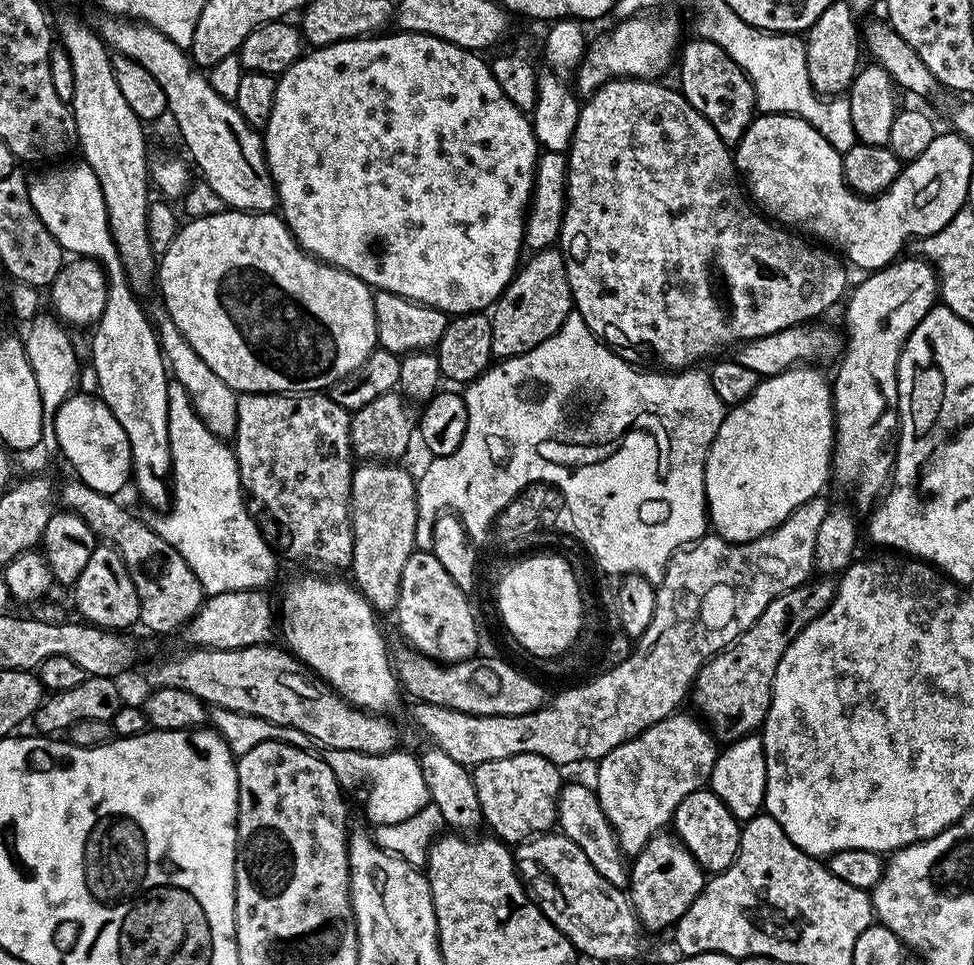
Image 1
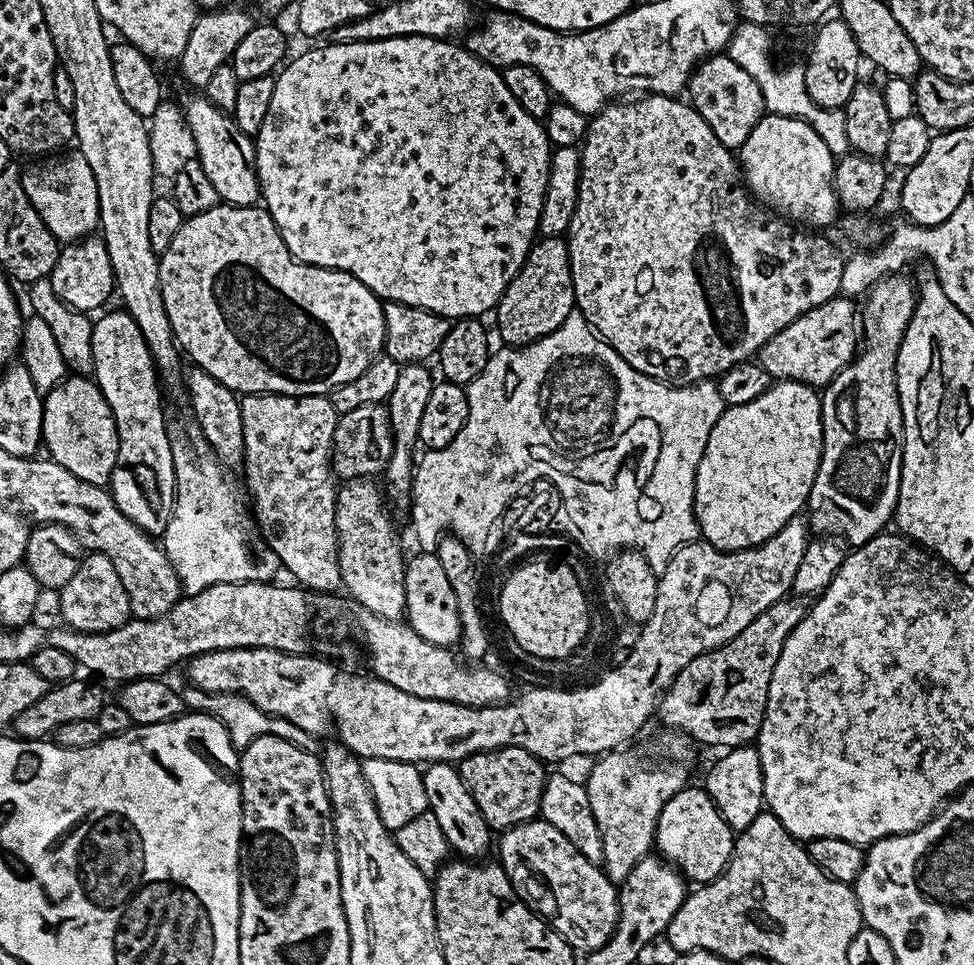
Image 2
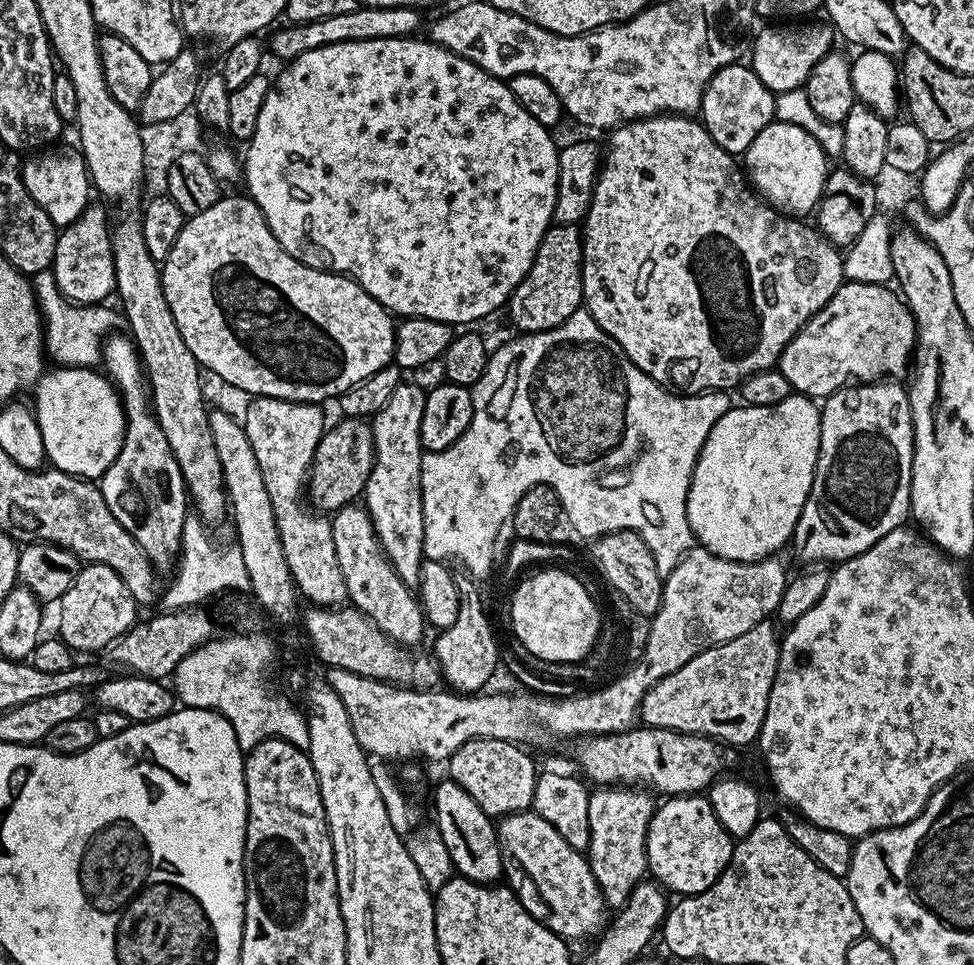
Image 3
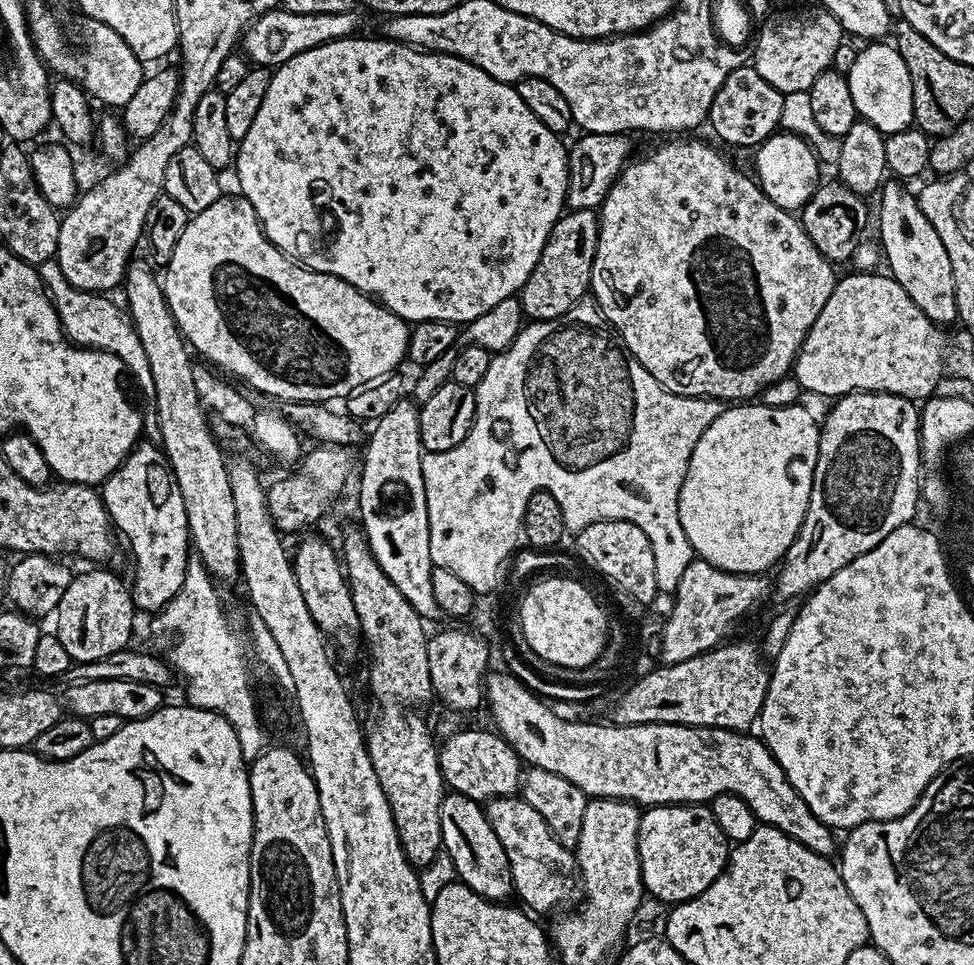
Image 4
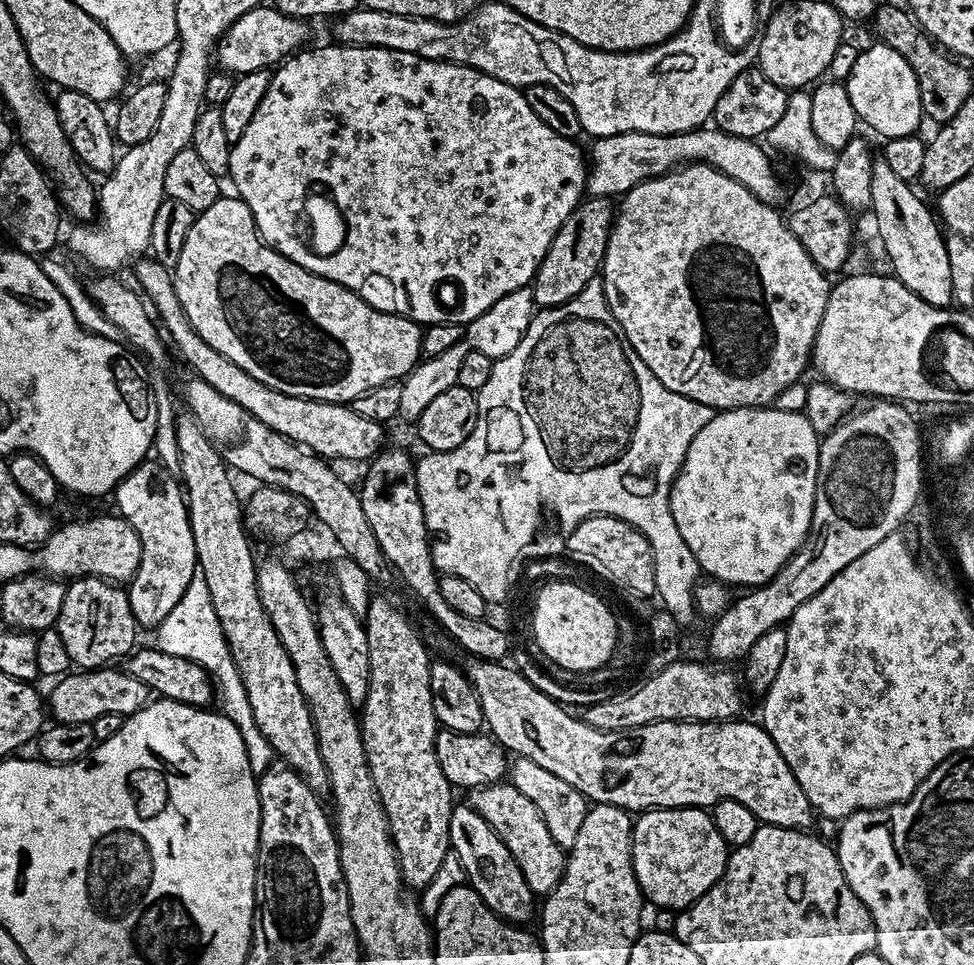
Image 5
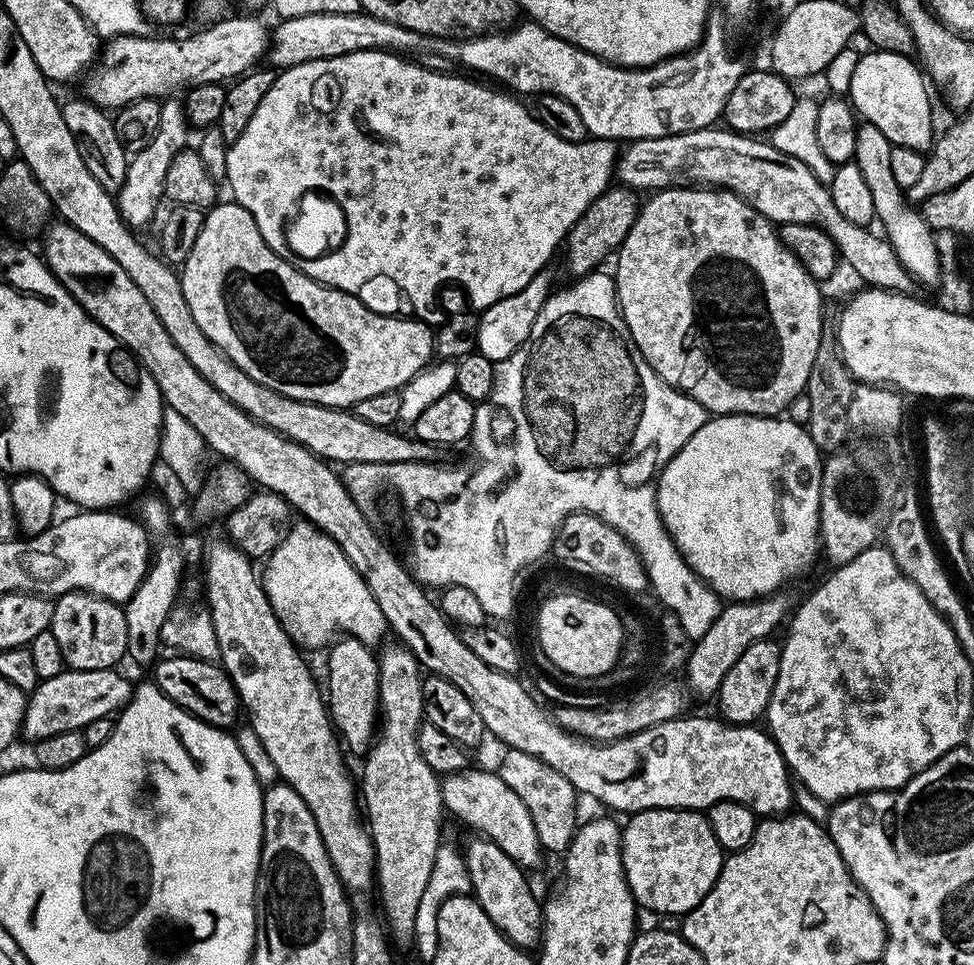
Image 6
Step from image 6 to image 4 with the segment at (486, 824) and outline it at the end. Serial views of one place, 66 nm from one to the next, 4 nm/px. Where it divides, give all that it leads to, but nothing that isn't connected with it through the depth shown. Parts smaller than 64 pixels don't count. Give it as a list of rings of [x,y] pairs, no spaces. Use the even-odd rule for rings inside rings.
[[[500,796],[487,801],[486,811],[490,826],[494,826],[494,834],[498,834],[498,842],[502,842],[502,850],[506,850],[508,855],[512,887],[515,895],[520,895],[519,903],[533,913],[552,912],[559,904],[566,903],[572,891],[578,888],[578,869],[573,849],[562,846],[546,826],[542,814],[538,814],[538,810],[522,798]]]

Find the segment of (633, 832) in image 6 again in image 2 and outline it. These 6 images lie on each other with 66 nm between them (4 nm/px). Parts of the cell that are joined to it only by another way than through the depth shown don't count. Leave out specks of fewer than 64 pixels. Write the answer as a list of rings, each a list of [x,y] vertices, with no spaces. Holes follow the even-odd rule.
[[[689,786],[683,788],[666,806],[662,806],[662,814],[656,827],[655,851],[667,860],[685,881],[693,885],[703,886],[717,880],[732,859],[734,833],[732,827],[722,818],[718,806],[703,788]]]

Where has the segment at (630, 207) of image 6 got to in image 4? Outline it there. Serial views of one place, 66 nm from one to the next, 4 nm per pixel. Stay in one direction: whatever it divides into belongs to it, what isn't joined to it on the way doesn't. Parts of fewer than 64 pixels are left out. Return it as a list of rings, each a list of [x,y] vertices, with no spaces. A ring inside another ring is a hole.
[[[573,209],[561,215],[559,222],[552,227],[530,278],[520,291],[522,311],[527,319],[534,322],[554,322],[556,318],[569,311],[570,314],[578,306],[578,300],[583,295],[586,296],[591,287],[599,236],[599,215],[595,209]]]

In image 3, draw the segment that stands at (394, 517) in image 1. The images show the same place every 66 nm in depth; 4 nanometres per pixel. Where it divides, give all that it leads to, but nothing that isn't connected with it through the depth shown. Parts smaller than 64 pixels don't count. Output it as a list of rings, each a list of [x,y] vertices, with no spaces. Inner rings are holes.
[[[353,502],[331,517],[334,534],[334,554],[338,554],[338,570],[346,578],[346,590],[351,607],[370,618],[395,644],[416,646],[424,636],[426,621],[420,601],[413,589],[398,578],[394,566],[382,550],[380,539],[368,516],[368,509]]]

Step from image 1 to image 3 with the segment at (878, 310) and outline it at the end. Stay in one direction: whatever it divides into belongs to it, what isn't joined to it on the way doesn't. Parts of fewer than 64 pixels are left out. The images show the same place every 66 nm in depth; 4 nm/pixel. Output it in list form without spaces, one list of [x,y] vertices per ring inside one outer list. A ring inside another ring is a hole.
[[[856,382],[851,386],[839,388],[823,401],[820,408],[820,449],[814,482],[810,486],[808,501],[802,506],[802,514],[796,523],[794,544],[800,547],[800,556],[808,566],[832,566],[842,560],[849,560],[874,546],[890,530],[901,527],[910,516],[910,474],[912,473],[912,455],[914,454],[914,430],[912,429],[912,411],[908,401],[907,387],[900,382]]]

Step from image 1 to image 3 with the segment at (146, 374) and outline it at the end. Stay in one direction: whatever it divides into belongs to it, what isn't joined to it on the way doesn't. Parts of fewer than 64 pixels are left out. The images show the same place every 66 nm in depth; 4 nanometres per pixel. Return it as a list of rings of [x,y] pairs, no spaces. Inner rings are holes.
[[[62,145],[33,151],[22,164],[26,190],[30,192],[30,197],[34,198],[34,202],[49,215],[57,229],[73,224],[90,206],[90,200],[88,200],[90,177],[84,154],[73,145],[72,147]],[[113,334],[104,342],[102,368],[109,380],[116,385],[124,404],[124,441],[118,458],[99,477],[102,498],[110,506],[110,514],[122,522],[134,542],[142,546],[146,558],[157,573],[171,573],[180,559],[180,543],[184,521],[190,512],[190,497],[184,486],[182,470],[156,422],[152,410],[150,389],[144,366],[135,344],[124,334]]]

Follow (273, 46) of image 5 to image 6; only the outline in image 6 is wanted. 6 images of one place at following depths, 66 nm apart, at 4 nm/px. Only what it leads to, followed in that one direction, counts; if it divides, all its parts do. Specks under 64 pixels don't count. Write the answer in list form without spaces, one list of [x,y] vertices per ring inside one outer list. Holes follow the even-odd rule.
[[[255,15],[232,16],[221,18],[204,26],[197,36],[189,40],[152,40],[148,36],[114,36],[103,45],[98,59],[93,63],[90,71],[83,77],[83,95],[91,104],[97,104],[105,110],[119,110],[125,104],[135,100],[149,98],[172,98],[176,91],[187,90],[194,84],[224,84],[253,71],[257,67],[256,60],[263,61],[270,43],[269,25],[255,20]]]

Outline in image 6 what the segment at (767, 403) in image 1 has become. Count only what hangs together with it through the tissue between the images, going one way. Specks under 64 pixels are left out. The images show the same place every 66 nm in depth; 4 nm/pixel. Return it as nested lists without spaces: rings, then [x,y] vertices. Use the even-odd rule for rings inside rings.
[[[713,415],[700,429],[687,440],[670,458],[665,468],[660,469],[656,480],[656,505],[660,516],[664,519],[664,528],[671,534],[673,542],[684,555],[688,567],[695,570],[697,577],[717,596],[728,602],[737,600],[759,600],[762,596],[771,596],[773,592],[781,591],[787,580],[800,576],[816,560],[816,551],[821,551],[820,543],[820,491],[822,490],[822,474],[824,465],[822,453],[816,443],[810,438],[807,427],[795,424],[787,418],[771,416],[718,416]]]

